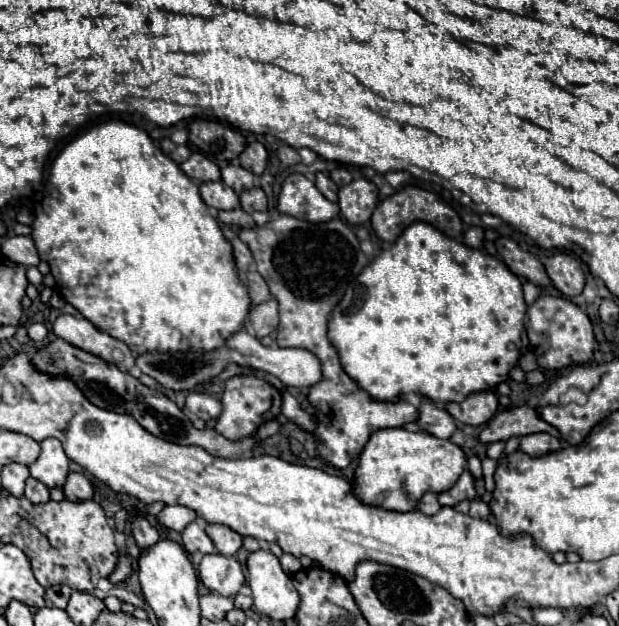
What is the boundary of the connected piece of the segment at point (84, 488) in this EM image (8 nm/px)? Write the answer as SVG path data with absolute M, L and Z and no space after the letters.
M71 472L65 486L63 486L65 498L71 502L81 502L81 500L91 500L93 498L93 486L91 482L77 472Z

